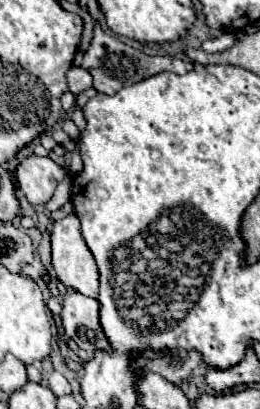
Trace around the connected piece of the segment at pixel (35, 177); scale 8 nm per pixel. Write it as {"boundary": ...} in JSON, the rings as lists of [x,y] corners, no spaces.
{"boundary":[[[29,156],[17,166],[17,182],[31,206],[43,206],[51,200],[57,184],[63,180],[65,170],[51,158]]]}

